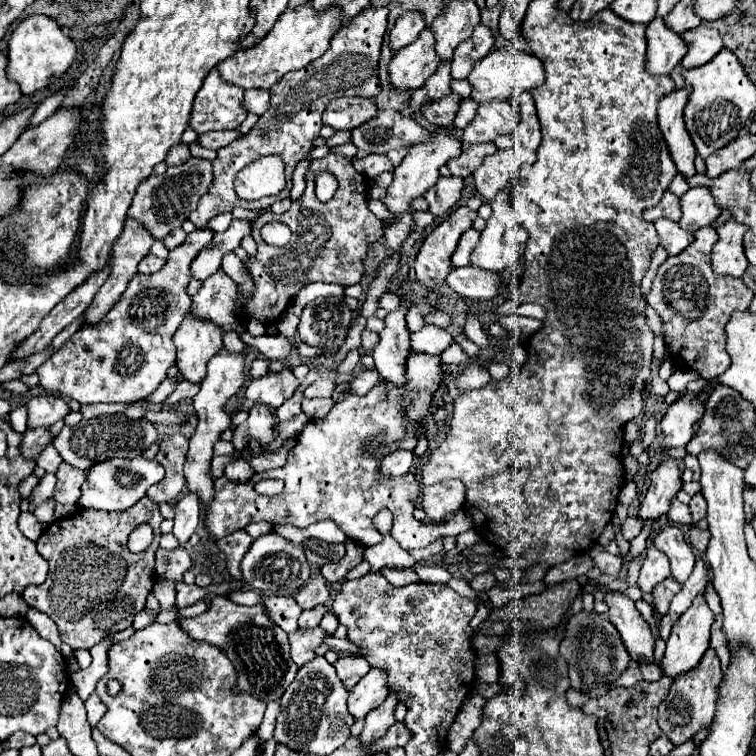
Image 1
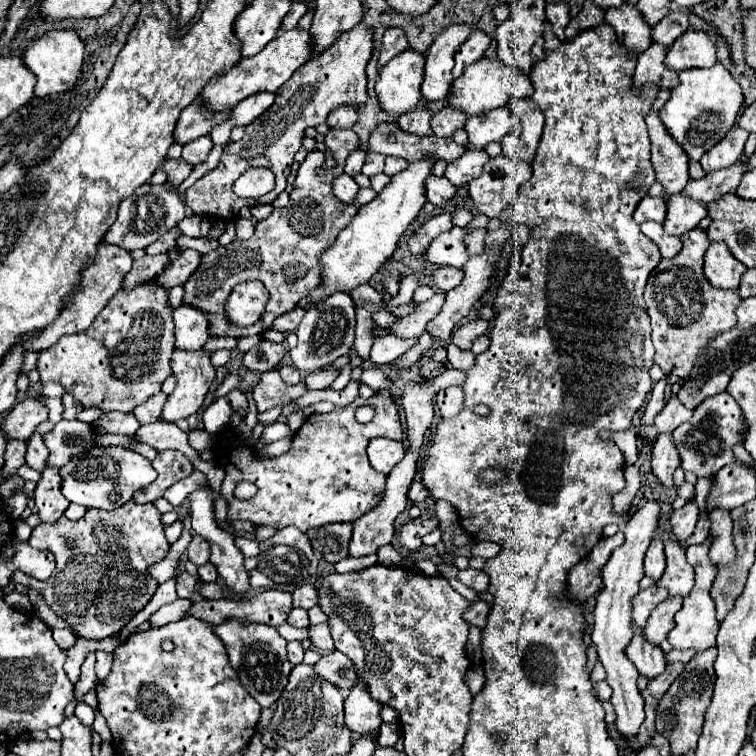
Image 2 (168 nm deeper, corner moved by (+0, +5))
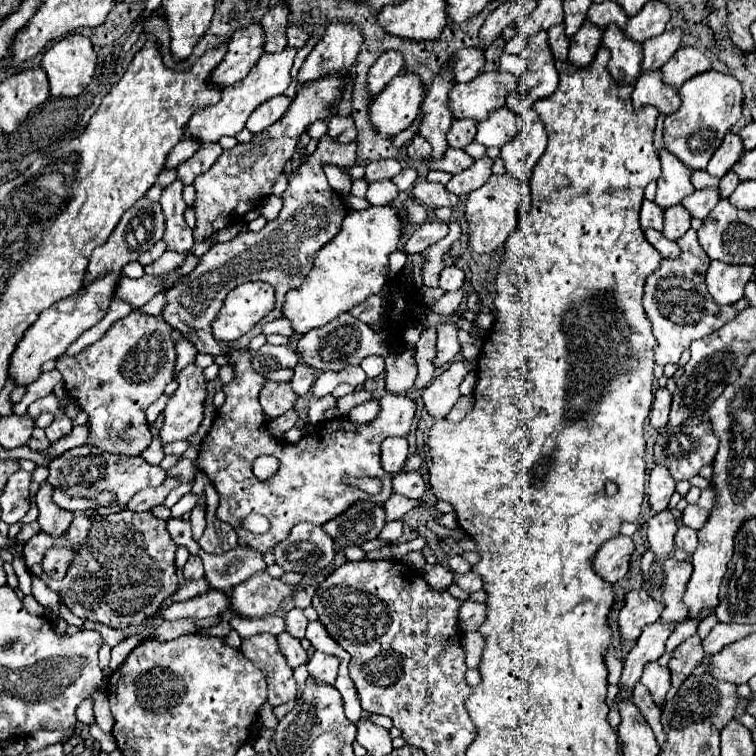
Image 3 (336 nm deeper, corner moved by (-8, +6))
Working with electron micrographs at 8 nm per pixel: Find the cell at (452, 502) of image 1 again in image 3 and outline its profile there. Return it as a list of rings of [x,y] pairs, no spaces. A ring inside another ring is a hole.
[[[398,472],[392,478],[392,492],[398,492],[406,498],[422,498],[426,486],[420,472]]]

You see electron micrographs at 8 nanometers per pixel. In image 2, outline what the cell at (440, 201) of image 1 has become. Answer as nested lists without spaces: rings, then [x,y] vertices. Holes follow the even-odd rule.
[[[430,175],[426,179],[426,199],[436,207],[446,207],[446,203],[456,195],[456,187],[446,177]]]

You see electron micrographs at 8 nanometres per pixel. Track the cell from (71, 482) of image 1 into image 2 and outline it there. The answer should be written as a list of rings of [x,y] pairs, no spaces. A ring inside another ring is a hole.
[[[48,467],[46,471],[42,471],[42,479],[38,481],[34,495],[38,515],[46,523],[58,521],[70,503],[62,495],[62,475],[58,467]]]

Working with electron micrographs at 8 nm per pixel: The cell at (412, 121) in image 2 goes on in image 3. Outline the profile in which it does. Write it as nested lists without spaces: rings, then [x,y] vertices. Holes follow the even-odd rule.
[[[414,136],[410,142],[408,142],[408,148],[406,148],[406,154],[410,160],[428,160],[430,154],[432,154],[432,148],[430,144],[426,144],[426,140],[422,140],[420,136]]]

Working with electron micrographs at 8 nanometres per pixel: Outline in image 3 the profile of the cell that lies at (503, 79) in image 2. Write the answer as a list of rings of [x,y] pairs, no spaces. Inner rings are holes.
[[[480,72],[466,84],[454,84],[448,94],[448,110],[456,120],[486,120],[490,112],[504,106],[504,100],[518,88],[518,82],[508,72]]]

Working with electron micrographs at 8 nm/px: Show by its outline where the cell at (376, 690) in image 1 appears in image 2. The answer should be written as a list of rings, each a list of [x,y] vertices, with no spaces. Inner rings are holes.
[[[362,681],[356,683],[344,701],[344,711],[346,711],[344,719],[346,719],[348,729],[356,731],[358,735],[378,733],[382,725],[380,709],[382,709],[382,703],[370,697],[368,687]]]

